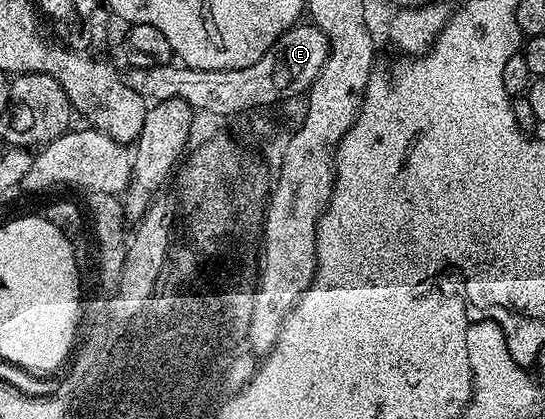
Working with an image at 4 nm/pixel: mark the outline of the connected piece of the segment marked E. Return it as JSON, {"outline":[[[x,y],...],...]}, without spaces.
{"outline":[[[303,22],[288,29],[263,54],[261,60],[253,65],[247,65],[245,69],[199,70],[172,62],[169,65],[158,65],[154,68],[130,67],[124,73],[124,78],[129,88],[149,104],[154,104],[161,100],[179,98],[185,100],[192,106],[192,109],[200,113],[203,111],[215,116],[235,116],[241,112],[253,109],[254,106],[271,106],[275,100],[281,98],[293,100],[308,93],[314,87],[317,76],[320,75],[322,68],[324,68],[330,51],[331,42],[325,36],[325,32],[321,32],[312,23]]]}

